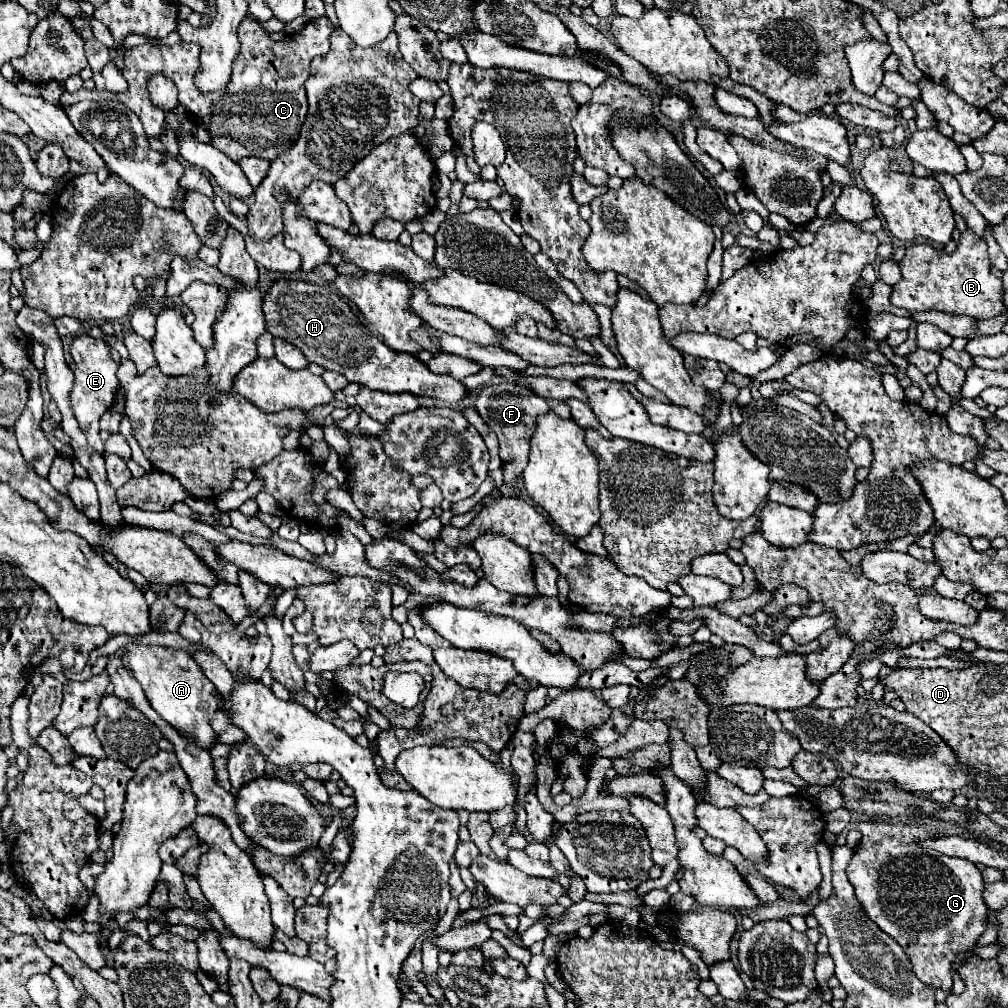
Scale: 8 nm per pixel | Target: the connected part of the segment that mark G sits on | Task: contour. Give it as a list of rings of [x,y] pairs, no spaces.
[[[862,822],[858,826],[862,832],[862,840],[856,846],[854,858],[850,860],[846,874],[850,884],[856,890],[858,900],[862,902],[866,914],[888,934],[892,936],[908,954],[914,974],[928,986],[940,988],[944,992],[952,990],[952,962],[958,954],[966,954],[976,946],[976,940],[986,930],[986,914],[988,908],[982,900],[982,874],[980,870],[968,862],[938,852],[927,853],[916,844],[920,838],[936,838],[940,836],[938,828],[916,828],[908,824],[876,824]]]

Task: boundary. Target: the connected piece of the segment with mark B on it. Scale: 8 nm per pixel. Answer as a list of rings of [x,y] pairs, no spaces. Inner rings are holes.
[[[966,228],[960,234],[954,252],[936,250],[930,244],[914,244],[906,248],[906,256],[900,260],[902,280],[894,286],[892,304],[906,308],[908,312],[940,310],[948,314],[966,314],[976,320],[998,316],[1006,306],[1002,304],[1002,280],[990,274],[990,258],[986,242]]]

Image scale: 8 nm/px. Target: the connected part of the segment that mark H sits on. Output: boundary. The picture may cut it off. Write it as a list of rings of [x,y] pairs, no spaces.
[[[276,280],[264,296],[262,302],[262,310],[266,316],[266,330],[272,336],[280,336],[284,340],[288,340],[290,344],[298,346],[304,356],[308,358],[308,362],[320,364],[326,370],[334,370],[342,376],[348,378],[348,382],[356,382],[356,384],[364,384],[370,390],[382,390],[382,392],[412,392],[414,396],[430,396],[430,398],[440,398],[444,402],[458,402],[466,396],[466,388],[460,380],[452,380],[450,376],[438,376],[432,374],[426,364],[422,364],[418,358],[414,358],[412,354],[404,354],[404,352],[394,352],[392,348],[388,348],[386,344],[382,344],[382,340],[378,340],[376,334],[368,332],[364,328],[362,322],[358,322],[356,314],[352,312],[350,304],[346,300],[342,300],[334,290],[324,288],[324,286],[316,286],[304,280]]]

